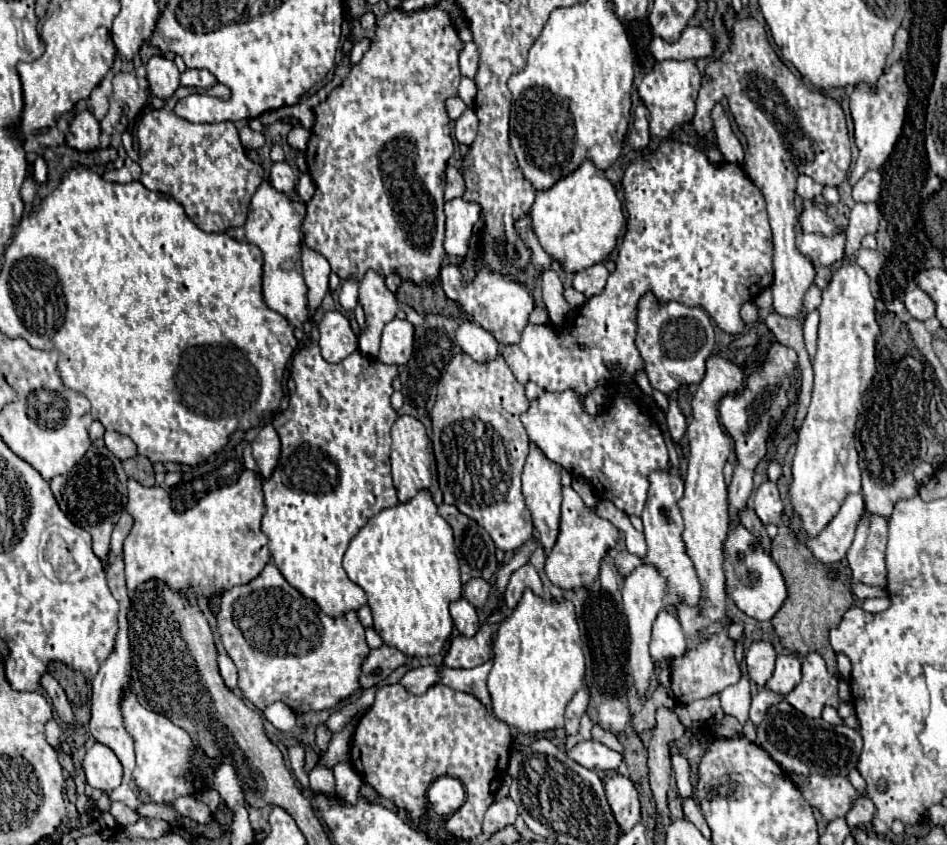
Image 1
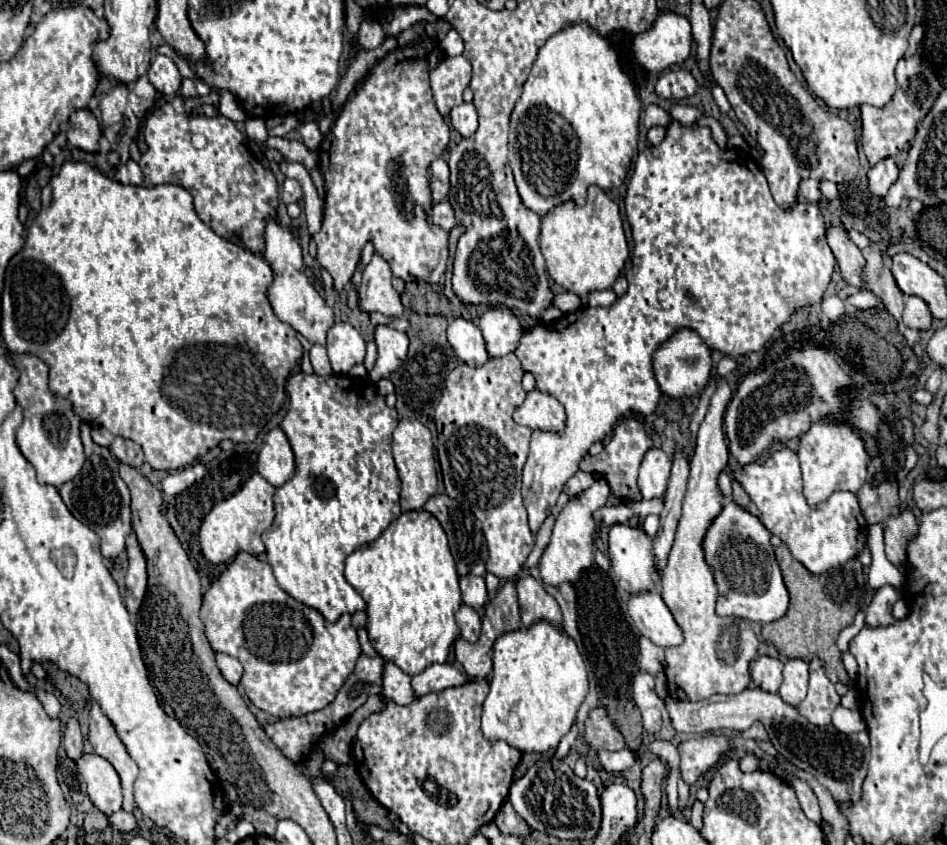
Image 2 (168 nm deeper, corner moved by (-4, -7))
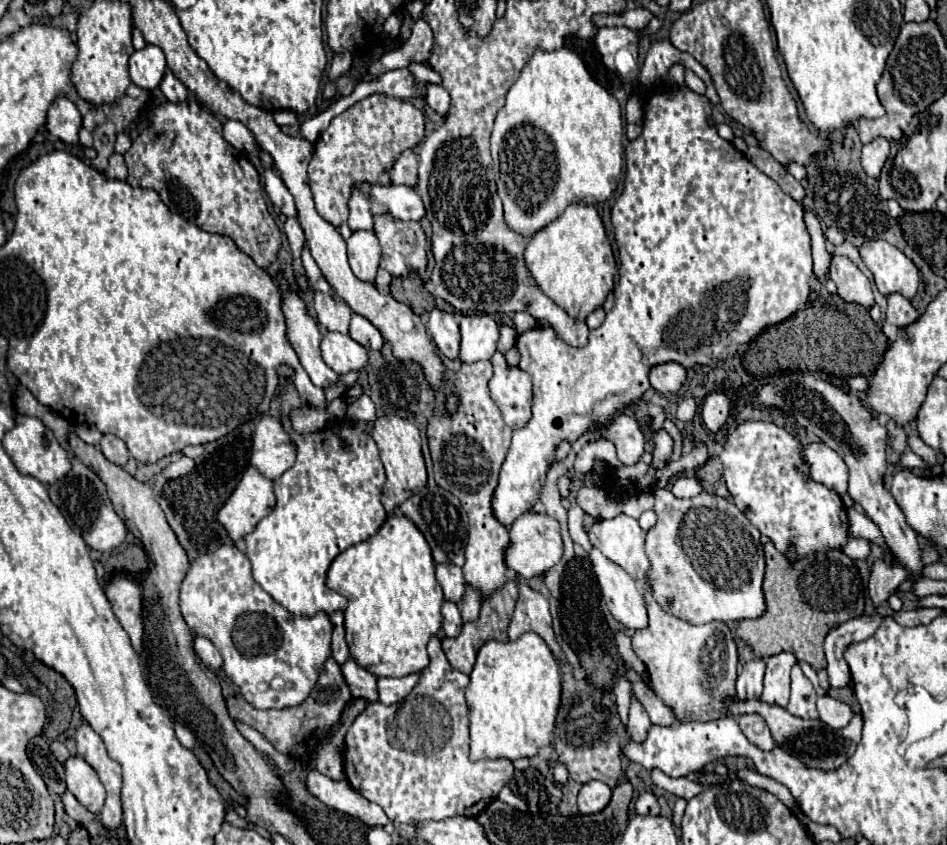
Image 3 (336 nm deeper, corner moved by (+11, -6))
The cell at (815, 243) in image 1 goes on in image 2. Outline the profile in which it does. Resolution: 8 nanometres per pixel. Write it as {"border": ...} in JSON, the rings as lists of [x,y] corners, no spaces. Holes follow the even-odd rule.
{"border":[[[673,121],[671,127],[667,129],[665,139],[659,145],[647,147],[647,149],[643,149],[639,153],[639,157],[635,161],[635,169],[633,169],[631,181],[627,185],[625,213],[627,213],[627,219],[629,219],[631,229],[633,229],[633,243],[635,244],[633,257],[631,257],[631,269],[625,273],[627,281],[629,281],[627,293],[621,295],[609,307],[581,307],[581,309],[569,313],[569,325],[563,327],[563,329],[557,329],[553,325],[537,325],[537,327],[529,329],[523,335],[521,345],[515,351],[517,359],[521,361],[523,371],[531,373],[535,377],[537,389],[543,391],[543,393],[553,395],[559,403],[563,403],[563,407],[567,411],[567,427],[565,427],[563,433],[533,431],[533,435],[531,435],[531,449],[529,449],[529,457],[527,457],[527,463],[525,463],[525,469],[523,469],[523,501],[525,501],[527,513],[529,513],[529,525],[531,525],[533,533],[537,533],[541,529],[541,525],[545,523],[545,519],[551,515],[551,507],[555,507],[557,497],[563,491],[563,485],[579,471],[577,463],[589,451],[589,447],[595,441],[603,441],[611,433],[611,429],[615,427],[615,423],[621,417],[627,417],[627,415],[633,415],[633,413],[651,415],[657,409],[661,391],[659,391],[659,387],[657,387],[657,383],[653,379],[651,355],[661,343],[665,343],[681,327],[689,327],[689,329],[697,331],[707,345],[711,345],[713,349],[719,349],[723,355],[739,357],[739,355],[745,355],[749,351],[759,351],[771,339],[775,329],[789,321],[789,317],[793,315],[795,309],[805,307],[805,305],[815,303],[815,301],[821,299],[823,291],[827,289],[827,283],[831,281],[831,273],[833,273],[835,263],[837,263],[835,255],[831,253],[831,249],[829,249],[829,245],[827,245],[827,241],[823,237],[823,217],[821,217],[821,211],[817,209],[817,205],[799,201],[793,207],[793,211],[783,211],[773,201],[769,185],[767,185],[765,175],[761,173],[757,161],[747,159],[747,155],[743,151],[735,151],[735,149],[721,151],[715,145],[715,141],[711,139],[711,131],[707,127],[695,127],[695,125],[681,127],[677,121]]]}

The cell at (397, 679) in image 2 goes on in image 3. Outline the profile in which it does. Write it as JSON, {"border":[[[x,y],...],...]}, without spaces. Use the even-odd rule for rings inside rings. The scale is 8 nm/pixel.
{"border":[[[346,660],[344,664],[340,664],[340,670],[344,670],[344,680],[348,682],[352,698],[362,698],[368,702],[378,700],[376,676],[372,676],[370,672],[360,668],[354,660]]]}

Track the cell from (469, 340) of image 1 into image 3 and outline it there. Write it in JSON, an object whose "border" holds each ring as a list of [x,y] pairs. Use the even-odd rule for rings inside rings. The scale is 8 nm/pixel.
{"border":[[[434,308],[428,314],[428,326],[426,328],[428,328],[434,344],[438,346],[438,350],[446,358],[456,360],[458,352],[460,352],[460,328],[458,328],[454,316]]]}

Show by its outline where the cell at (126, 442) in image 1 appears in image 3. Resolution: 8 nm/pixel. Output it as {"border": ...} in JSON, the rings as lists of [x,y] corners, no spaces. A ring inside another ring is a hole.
{"border":[[[104,434],[102,440],[100,440],[100,448],[102,448],[102,454],[110,462],[114,462],[118,466],[124,466],[128,462],[128,448],[126,448],[126,444],[120,438],[116,438],[114,434]]]}

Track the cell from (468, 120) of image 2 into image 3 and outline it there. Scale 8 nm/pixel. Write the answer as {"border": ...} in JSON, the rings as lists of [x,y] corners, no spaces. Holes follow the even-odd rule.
{"border":[[[426,84],[426,94],[424,94],[424,100],[430,108],[434,108],[440,116],[446,116],[448,114],[448,108],[450,108],[450,94],[438,86],[438,84]]]}

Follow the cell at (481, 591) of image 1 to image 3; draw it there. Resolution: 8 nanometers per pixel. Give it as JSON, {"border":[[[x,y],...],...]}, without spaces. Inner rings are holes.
{"border":[[[436,564],[436,580],[440,582],[446,600],[456,602],[456,604],[462,600],[462,596],[466,592],[466,584],[464,584],[462,570],[458,566]]]}

